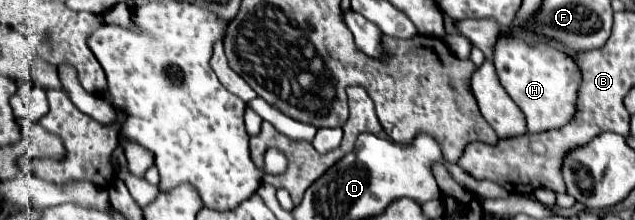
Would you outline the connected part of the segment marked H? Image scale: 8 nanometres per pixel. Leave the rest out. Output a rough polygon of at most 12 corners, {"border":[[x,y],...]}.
{"border":[[497,39],[501,85],[529,133],[575,115],[577,61],[551,45]]}

